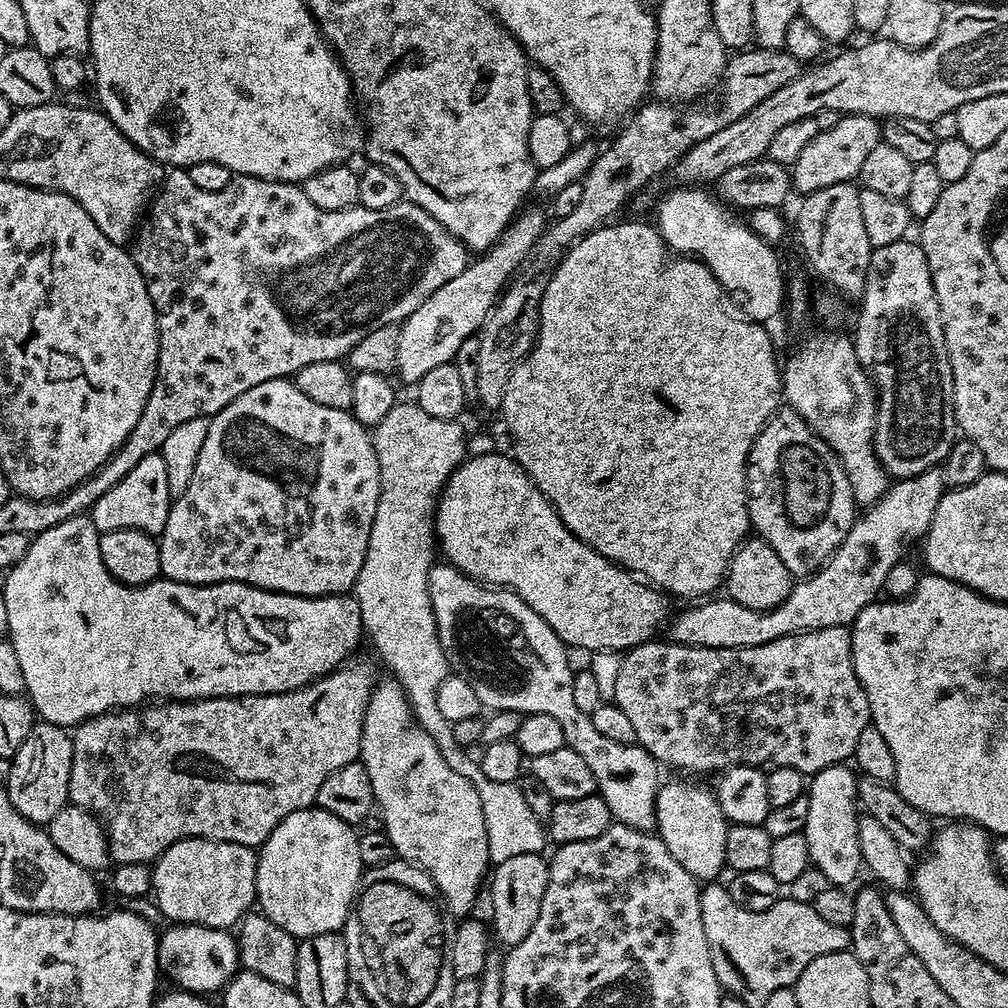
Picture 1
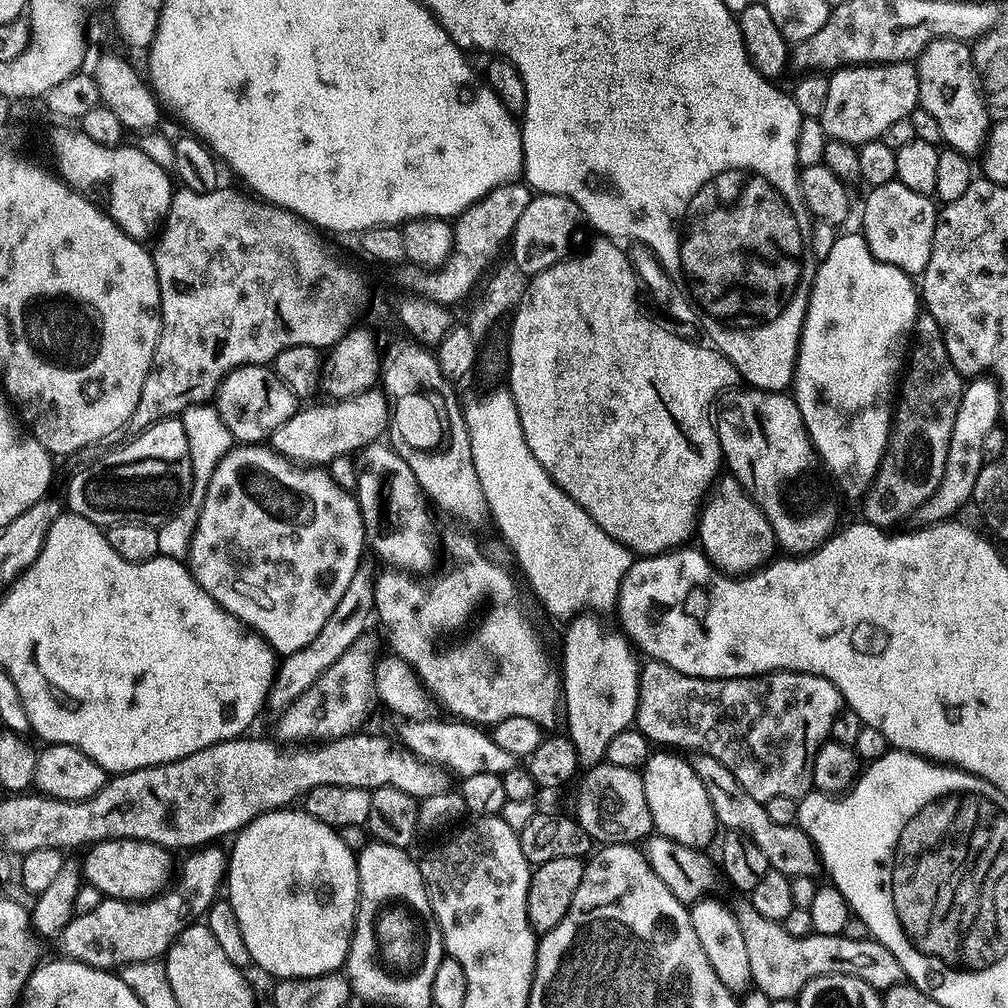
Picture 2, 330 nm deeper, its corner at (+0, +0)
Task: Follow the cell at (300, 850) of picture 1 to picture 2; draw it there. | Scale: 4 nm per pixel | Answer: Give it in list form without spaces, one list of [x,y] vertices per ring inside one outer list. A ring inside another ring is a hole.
[[[296,810],[268,812],[257,820],[252,820],[245,828],[241,828],[231,841],[232,852],[230,848],[230,855],[226,860],[226,898],[230,906],[234,906],[238,926],[242,926],[242,938],[246,942],[246,950],[250,950],[252,964],[280,980],[292,980],[296,976],[321,976],[343,969],[348,959],[348,947],[352,944],[352,929],[356,926],[356,906],[360,903],[357,853],[352,852],[350,846],[346,846],[346,842],[342,842],[337,829],[326,826],[326,822],[318,822],[318,818],[303,810],[292,811]]]

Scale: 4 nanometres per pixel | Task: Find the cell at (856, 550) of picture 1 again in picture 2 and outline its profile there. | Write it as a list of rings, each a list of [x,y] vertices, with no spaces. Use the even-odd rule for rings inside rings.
[[[976,378],[965,387],[958,414],[954,418],[954,430],[950,430],[950,446],[946,466],[942,470],[942,482],[938,482],[938,490],[926,498],[916,507],[914,519],[917,525],[942,524],[953,519],[952,516],[964,503],[972,500],[974,482],[978,482],[978,474],[986,463],[982,454],[982,445],[986,434],[994,430],[1001,423],[1000,415],[1000,387],[995,379]]]

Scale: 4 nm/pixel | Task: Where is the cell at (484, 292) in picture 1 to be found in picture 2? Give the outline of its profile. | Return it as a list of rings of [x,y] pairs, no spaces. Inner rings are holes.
[[[378,388],[368,389],[348,399],[324,402],[308,408],[301,407],[283,423],[270,437],[271,445],[281,455],[302,464],[325,465],[340,455],[351,455],[362,451],[369,444],[379,441],[387,431],[391,419],[390,402],[387,395]]]

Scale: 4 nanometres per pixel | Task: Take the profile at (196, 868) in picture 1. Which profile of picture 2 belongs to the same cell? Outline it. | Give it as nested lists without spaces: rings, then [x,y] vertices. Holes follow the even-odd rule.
[[[102,840],[91,845],[87,852],[88,858],[84,861],[85,879],[99,888],[104,898],[144,902],[161,895],[169,887],[170,852],[162,846],[141,840]]]

